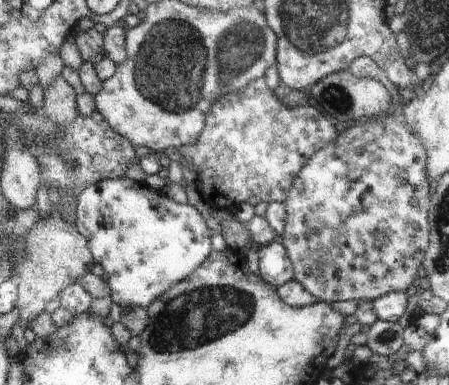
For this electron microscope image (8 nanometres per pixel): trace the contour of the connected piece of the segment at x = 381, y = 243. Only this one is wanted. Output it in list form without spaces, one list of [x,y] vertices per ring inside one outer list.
[[[392,112],[384,117],[363,120],[353,125],[343,126],[342,133],[330,145],[322,147],[314,157],[306,163],[298,173],[294,185],[290,188],[289,196],[283,201],[286,209],[286,227],[278,240],[286,249],[294,267],[294,279],[311,293],[316,299],[332,303],[332,301],[374,301],[392,291],[406,291],[412,281],[416,279],[418,267],[425,259],[428,251],[428,211],[430,211],[430,183],[428,183],[429,169],[426,165],[426,146],[421,137],[409,128],[404,121],[396,121]]]

